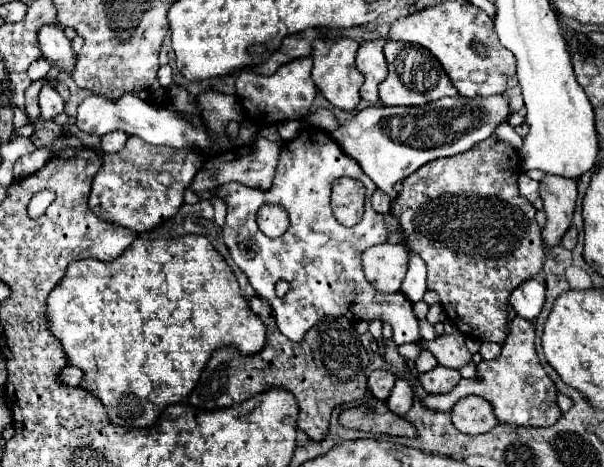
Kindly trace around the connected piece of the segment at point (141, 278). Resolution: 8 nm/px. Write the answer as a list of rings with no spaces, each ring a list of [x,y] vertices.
[[[194,234],[184,236],[184,238],[168,238],[168,240],[136,238],[112,262],[100,262],[100,260],[94,260],[94,258],[72,262],[68,272],[66,272],[66,278],[50,292],[46,306],[48,306],[46,316],[48,316],[50,332],[60,340],[68,364],[76,366],[84,372],[80,388],[84,388],[86,392],[90,392],[94,398],[98,398],[104,404],[108,420],[112,424],[124,426],[124,428],[148,428],[148,426],[154,424],[154,420],[158,420],[158,416],[166,410],[166,406],[184,402],[186,396],[192,392],[194,384],[198,382],[198,378],[200,378],[200,374],[202,374],[202,370],[204,370],[204,366],[210,360],[210,354],[214,350],[232,346],[232,348],[238,348],[238,352],[242,356],[250,356],[250,354],[258,354],[264,348],[264,338],[266,338],[266,326],[262,324],[262,320],[258,320],[258,316],[254,316],[248,302],[240,294],[240,286],[238,286],[232,270],[224,262],[224,258],[214,250],[214,246],[210,244],[208,238],[194,236]]]

